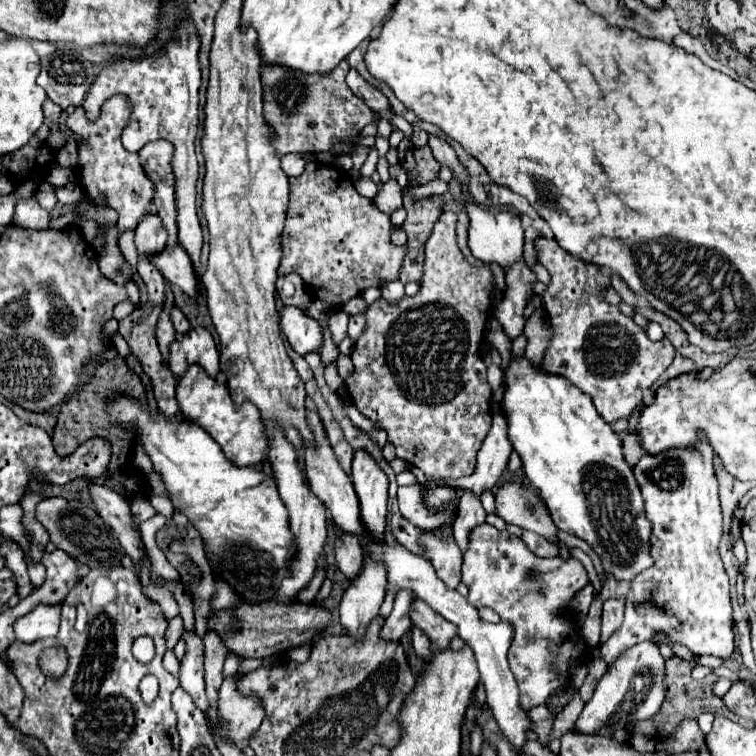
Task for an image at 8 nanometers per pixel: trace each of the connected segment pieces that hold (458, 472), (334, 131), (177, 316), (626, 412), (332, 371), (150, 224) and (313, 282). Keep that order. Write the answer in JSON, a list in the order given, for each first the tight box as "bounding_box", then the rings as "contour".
[{"bounding_box":[345,213,495,479],"contour":[[[443,213],[435,223],[433,233],[425,243],[423,279],[415,297],[405,295],[397,303],[389,303],[381,297],[367,305],[365,331],[355,341],[351,353],[355,371],[345,381],[353,405],[387,431],[387,441],[393,443],[395,455],[437,479],[471,475],[477,463],[477,451],[491,429],[491,385],[487,383],[487,367],[479,349],[483,327],[487,327],[487,321],[493,315],[491,291],[495,279],[487,263],[483,267],[473,267],[463,257],[457,247],[455,225],[455,213]]]},{"bounding_box":[263,61,373,155],"contour":[[[343,61],[331,73],[303,73],[283,65],[263,63],[263,117],[273,129],[273,147],[279,155],[287,153],[323,153],[333,151],[337,143],[351,143],[359,131],[373,123],[373,111],[363,99],[353,95],[345,83],[349,65]]]},{"bounding_box":[171,307,189,335],"contour":[[[173,307],[173,309],[171,309],[171,323],[173,323],[175,331],[177,331],[177,333],[181,333],[181,335],[189,331],[189,321],[187,321],[187,317],[185,317],[177,307]]]},{"bounding_box":[535,235,675,423],"contour":[[[545,235],[535,239],[535,249],[537,261],[551,275],[549,285],[541,295],[553,329],[541,363],[543,371],[563,375],[583,393],[591,395],[597,413],[607,423],[629,417],[641,403],[643,391],[649,389],[673,363],[675,353],[671,341],[651,341],[631,317],[625,317],[619,307],[609,305],[603,299],[601,291],[609,285],[611,277],[603,273],[601,267],[587,265],[585,261],[573,257],[561,249],[555,239]]]},{"bounding_box":[325,363,343,393],"contour":[[[333,363],[333,365],[329,365],[329,367],[325,369],[325,381],[327,381],[327,385],[329,385],[329,389],[331,389],[333,393],[337,393],[337,391],[339,391],[339,387],[343,385],[343,379],[339,377],[335,363]]]},{"bounding_box":[135,213,167,257],"contour":[[[147,213],[135,229],[135,245],[139,257],[147,257],[147,253],[155,253],[155,249],[163,249],[165,243],[167,243],[167,229],[163,221],[155,213]]]},{"bounding_box":[281,161,407,305],"contour":[[[311,161],[305,165],[305,171],[299,177],[289,177],[289,211],[287,223],[283,229],[283,263],[281,273],[289,255],[289,273],[297,273],[319,299],[325,299],[331,305],[343,305],[345,301],[361,295],[369,287],[381,287],[387,279],[399,279],[399,269],[403,263],[403,253],[407,247],[395,247],[389,239],[391,221],[389,215],[381,213],[373,201],[361,197],[353,183],[335,167],[325,163]]]}]

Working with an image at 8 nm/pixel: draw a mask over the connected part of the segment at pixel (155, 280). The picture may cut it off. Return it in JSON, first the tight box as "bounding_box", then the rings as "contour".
{"bounding_box":[119,259,179,415],"contour":[[[139,259],[137,263],[137,273],[139,277],[145,281],[147,285],[147,301],[143,305],[139,305],[129,317],[125,317],[123,321],[119,321],[119,333],[123,335],[123,339],[127,341],[131,353],[139,359],[143,371],[147,373],[147,377],[151,379],[151,385],[153,385],[153,391],[155,391],[155,399],[157,399],[157,405],[163,413],[167,415],[177,415],[179,413],[179,405],[175,401],[175,387],[177,387],[177,375],[167,367],[167,363],[163,361],[163,355],[159,351],[159,345],[157,345],[157,339],[155,339],[155,329],[157,329],[157,319],[163,311],[163,305],[165,305],[165,279],[163,275],[159,273],[159,269],[155,269],[155,265],[151,265],[149,261],[145,259]]]}

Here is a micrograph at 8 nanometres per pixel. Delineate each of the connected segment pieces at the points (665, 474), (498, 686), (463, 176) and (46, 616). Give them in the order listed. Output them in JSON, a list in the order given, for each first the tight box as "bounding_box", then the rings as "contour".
[{"bounding_box":[579,433,735,663],"contour":[[[699,433],[699,441],[689,449],[669,449],[657,455],[645,453],[641,461],[633,467],[635,479],[641,487],[643,499],[645,499],[645,513],[647,519],[653,523],[651,533],[651,555],[655,559],[653,567],[649,567],[645,573],[639,573],[631,583],[627,581],[615,581],[615,577],[607,575],[607,583],[601,589],[601,595],[597,595],[591,603],[589,613],[579,623],[581,637],[593,647],[599,645],[599,617],[601,617],[601,605],[607,599],[625,599],[625,621],[623,625],[607,639],[605,645],[599,647],[603,659],[607,663],[615,661],[619,653],[629,649],[631,645],[639,641],[647,641],[653,637],[657,629],[665,631],[675,643],[681,643],[689,647],[695,655],[731,655],[735,649],[733,641],[733,611],[729,601],[729,579],[723,569],[721,557],[719,557],[719,541],[723,535],[721,529],[721,507],[719,507],[719,493],[717,493],[717,479],[713,469],[713,449],[703,433]]]},{"bounding_box":[369,541,531,751],"contour":[[[387,541],[385,543],[371,543],[369,549],[371,549],[371,555],[375,559],[379,559],[387,565],[389,583],[393,583],[397,589],[413,591],[419,599],[423,599],[429,607],[433,607],[437,613],[441,613],[447,621],[457,625],[457,635],[475,653],[475,661],[477,661],[479,673],[481,673],[481,683],[487,691],[487,707],[489,707],[493,719],[497,721],[501,733],[511,743],[513,751],[521,751],[521,747],[527,741],[527,733],[531,731],[531,719],[529,719],[529,713],[519,705],[519,687],[517,687],[515,677],[507,665],[507,649],[513,641],[513,625],[507,621],[501,621],[497,625],[483,621],[477,615],[477,609],[465,597],[461,597],[457,591],[445,587],[445,583],[435,575],[435,569],[431,567],[431,563],[425,557],[413,555],[411,551],[407,551],[399,543],[393,543],[393,545],[389,545]]]},{"bounding_box":[429,135,469,197],"contour":[[[429,135],[429,147],[431,147],[431,151],[433,151],[433,157],[435,157],[441,165],[447,165],[447,167],[451,167],[451,169],[455,171],[455,177],[457,177],[457,179],[461,181],[461,185],[463,185],[463,193],[467,193],[467,197],[469,197],[469,191],[467,191],[467,171],[465,171],[465,167],[459,163],[459,159],[457,159],[453,147],[451,147],[445,139],[441,139],[441,137],[437,137],[437,135]]]},{"bounding_box":[15,605,59,643],"contour":[[[41,605],[33,613],[29,613],[27,617],[15,623],[17,639],[27,643],[43,637],[51,637],[57,631],[59,631],[59,605],[53,605],[53,607]]]}]

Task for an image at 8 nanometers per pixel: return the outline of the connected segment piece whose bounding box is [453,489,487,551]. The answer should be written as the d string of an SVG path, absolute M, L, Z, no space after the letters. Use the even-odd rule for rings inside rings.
M465 489L463 495L461 495L461 499L459 499L457 519L455 519L455 523L453 523L455 541L457 541L457 545L459 545L463 551L467 549L467 537L469 537L471 529L473 529L475 525L485 523L485 517L487 517L487 513L485 513L485 509L483 509L479 497L477 497L473 491Z

